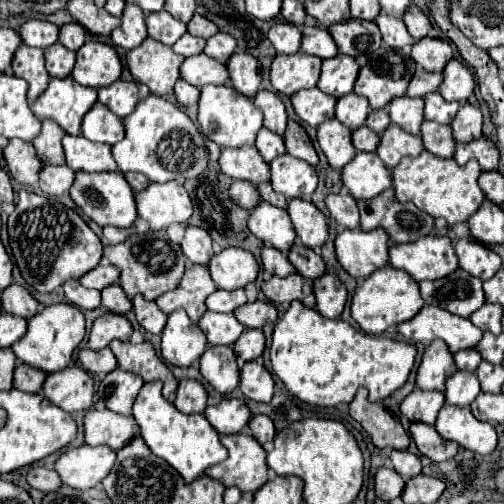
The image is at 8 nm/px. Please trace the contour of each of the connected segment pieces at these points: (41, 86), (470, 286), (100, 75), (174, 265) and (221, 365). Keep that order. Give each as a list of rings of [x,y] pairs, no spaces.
[[[20,45],[12,59],[12,69],[16,77],[28,81],[28,101],[32,103],[50,83],[50,75],[44,67],[44,51],[28,45]]]
[[[456,269],[444,279],[422,281],[420,293],[428,305],[438,305],[458,317],[470,317],[484,305],[482,281],[470,273],[464,273],[464,269]]]
[[[88,41],[76,53],[76,65],[72,77],[86,87],[104,87],[120,79],[122,63],[112,45],[100,41]]]
[[[148,231],[146,235],[130,235],[118,245],[104,249],[104,257],[120,269],[120,287],[124,293],[134,299],[134,295],[144,295],[148,301],[154,301],[162,293],[174,289],[184,275],[186,257],[178,243],[172,243],[166,231]]]
[[[208,347],[200,357],[200,373],[214,387],[214,391],[230,395],[240,381],[240,367],[232,347]]]

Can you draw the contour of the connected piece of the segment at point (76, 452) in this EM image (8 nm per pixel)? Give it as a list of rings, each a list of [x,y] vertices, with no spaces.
[[[82,445],[64,451],[56,461],[54,469],[60,475],[62,483],[84,491],[96,487],[110,473],[114,461],[116,461],[116,451],[112,451],[110,447]]]

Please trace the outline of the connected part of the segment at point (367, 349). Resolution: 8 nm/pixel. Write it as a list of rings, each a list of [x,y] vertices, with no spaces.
[[[292,303],[276,323],[270,347],[270,363],[286,389],[304,403],[336,407],[354,399],[358,387],[368,389],[370,401],[384,401],[400,389],[414,365],[416,345],[382,335],[368,335],[342,319],[326,319],[316,309]]]

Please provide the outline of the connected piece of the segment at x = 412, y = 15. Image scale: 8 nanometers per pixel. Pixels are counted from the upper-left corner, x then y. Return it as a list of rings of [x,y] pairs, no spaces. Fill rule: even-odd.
[[[414,3],[406,9],[406,13],[402,15],[402,21],[406,23],[406,29],[408,33],[418,41],[422,37],[428,35],[428,31],[432,29],[432,23],[430,19],[424,15],[424,11],[420,7],[416,7]]]

